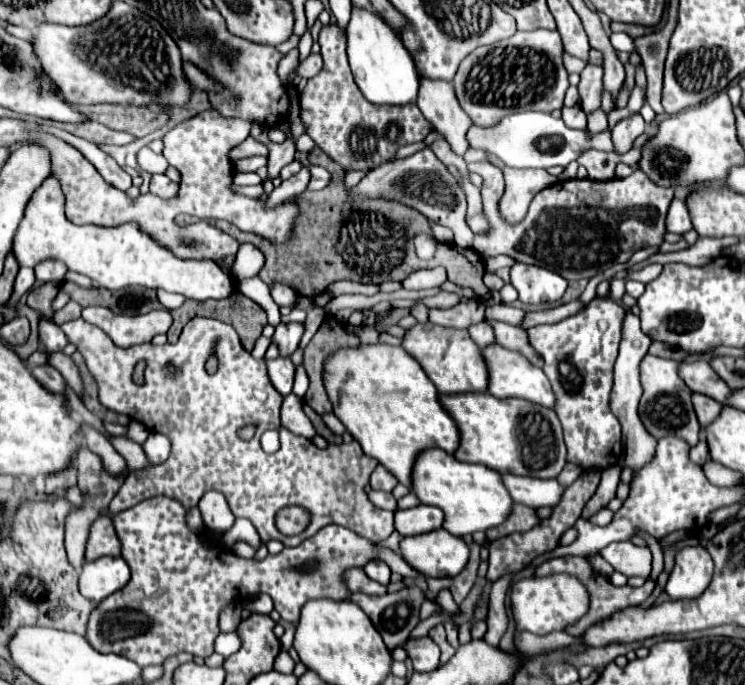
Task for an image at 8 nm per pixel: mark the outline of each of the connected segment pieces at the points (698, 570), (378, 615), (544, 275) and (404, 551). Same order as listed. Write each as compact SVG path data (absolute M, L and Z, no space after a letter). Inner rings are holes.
M701 545L685 547L675 555L675 567L667 581L667 595L671 599L695 599L699 597L709 579L713 577L713 559Z
M405 587L399 593L387 593L381 597L353 593L351 601L369 615L391 651L405 643L411 629L419 623L419 607L425 601L425 593L419 587Z
M517 261L511 267L511 285L519 291L521 303L557 301L567 289L567 281L545 267Z
M437 529L431 531L429 535L417 535L417 537L405 537L401 541L401 549L399 553L421 573L425 573L425 577L455 577L459 575L465 565L469 563L469 547L467 543L457 537L451 535L445 529Z

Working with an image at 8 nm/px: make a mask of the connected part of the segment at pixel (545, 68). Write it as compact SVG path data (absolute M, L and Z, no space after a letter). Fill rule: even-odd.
M535 29L517 31L513 37L495 45L477 47L461 63L453 87L461 109L475 125L491 127L513 111L545 111L551 113L563 107L563 97L569 87L563 67L563 43L557 31Z

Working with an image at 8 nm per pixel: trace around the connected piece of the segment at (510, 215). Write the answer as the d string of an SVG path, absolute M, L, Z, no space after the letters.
M489 155L489 161L501 167L501 171L505 173L507 189L501 199L501 215L511 223L517 223L525 217L527 207L531 199L535 197L535 193L539 193L541 189L557 181L557 177L547 175L547 171L543 169L539 171L537 169L511 169L511 167L505 167L501 161L497 161L493 155Z

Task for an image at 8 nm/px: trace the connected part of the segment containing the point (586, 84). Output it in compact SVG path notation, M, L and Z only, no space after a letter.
M587 65L581 71L581 83L579 83L579 95L581 95L581 109L585 113L593 113L601 105L601 89L603 89L603 69Z

